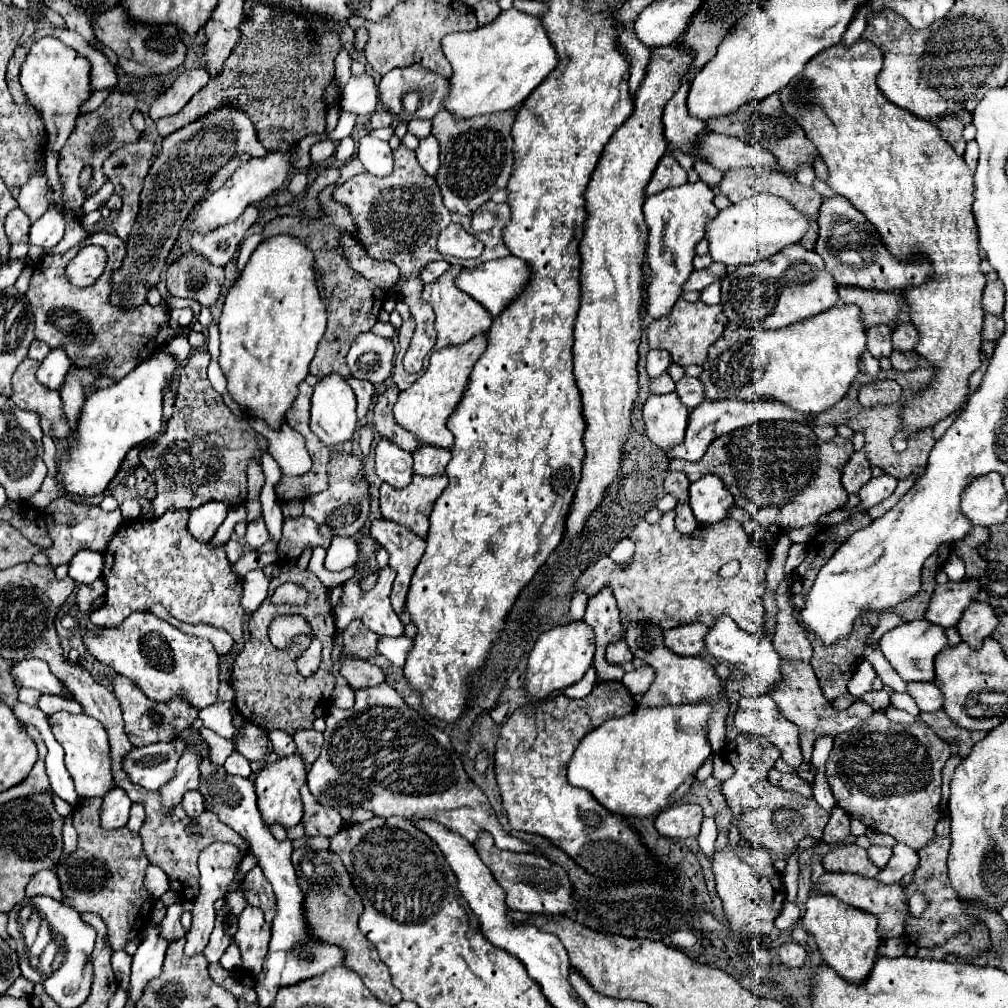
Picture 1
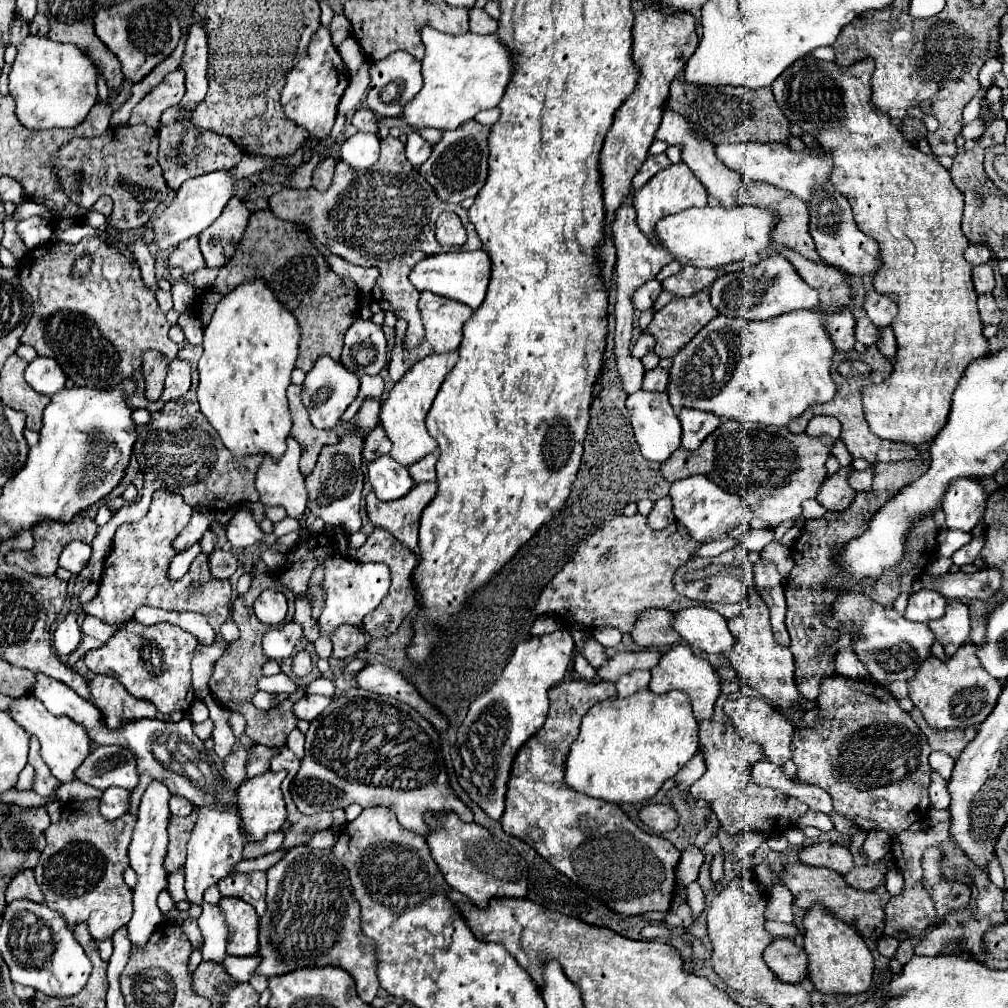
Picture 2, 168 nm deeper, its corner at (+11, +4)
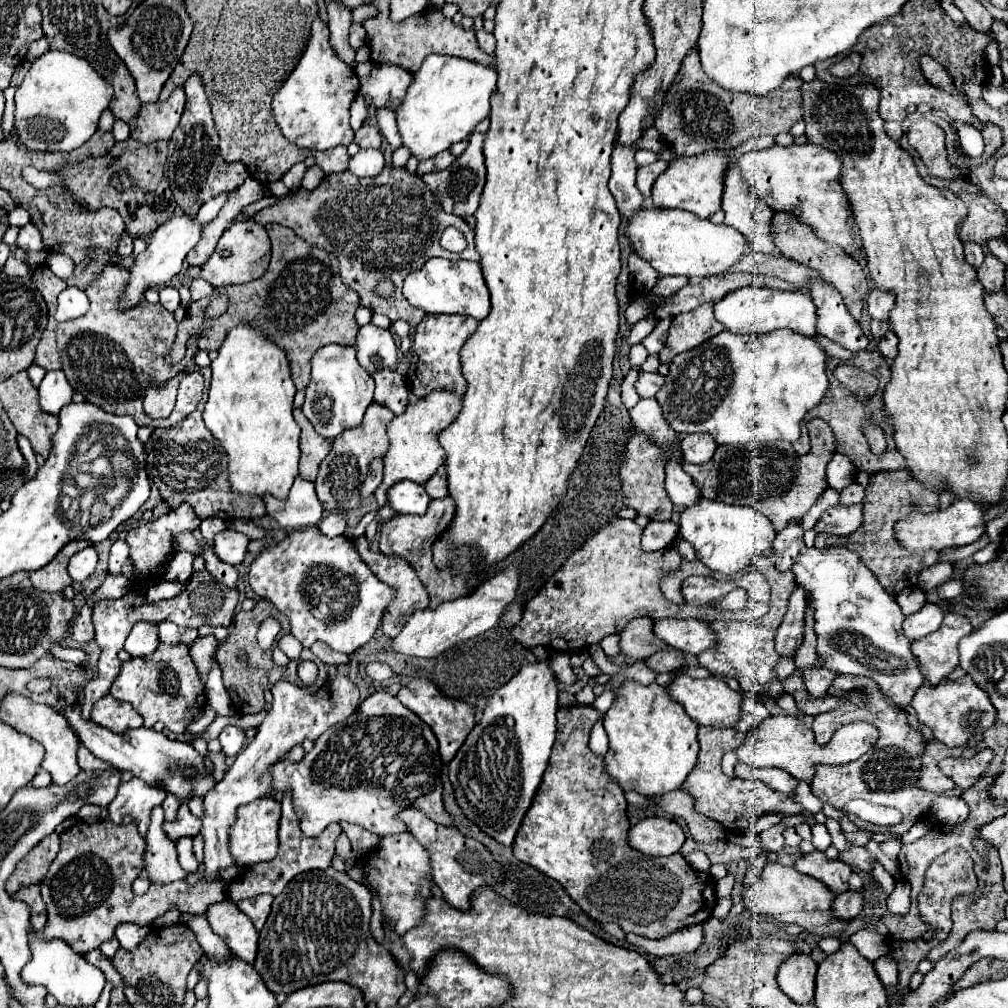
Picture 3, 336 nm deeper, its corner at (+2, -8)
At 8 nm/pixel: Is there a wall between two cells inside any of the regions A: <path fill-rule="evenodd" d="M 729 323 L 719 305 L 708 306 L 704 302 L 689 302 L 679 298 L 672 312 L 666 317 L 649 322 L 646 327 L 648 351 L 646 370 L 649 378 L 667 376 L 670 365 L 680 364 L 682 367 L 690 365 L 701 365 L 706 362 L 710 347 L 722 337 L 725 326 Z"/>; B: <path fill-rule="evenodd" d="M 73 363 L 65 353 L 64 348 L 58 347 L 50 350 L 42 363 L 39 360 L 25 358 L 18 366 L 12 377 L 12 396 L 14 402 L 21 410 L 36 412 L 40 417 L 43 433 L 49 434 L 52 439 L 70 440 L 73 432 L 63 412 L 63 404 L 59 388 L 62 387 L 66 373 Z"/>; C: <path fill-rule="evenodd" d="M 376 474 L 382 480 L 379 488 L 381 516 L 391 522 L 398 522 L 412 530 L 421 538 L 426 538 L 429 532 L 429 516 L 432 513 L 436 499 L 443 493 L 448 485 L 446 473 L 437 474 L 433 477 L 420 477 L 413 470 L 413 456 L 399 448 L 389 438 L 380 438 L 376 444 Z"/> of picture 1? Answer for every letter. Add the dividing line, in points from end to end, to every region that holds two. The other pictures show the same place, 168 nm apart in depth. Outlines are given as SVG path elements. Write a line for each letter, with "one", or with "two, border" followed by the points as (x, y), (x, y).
A: two, border (650, 349), (664, 349), (673, 362)
B: two, border (40, 363), (35, 376), (49, 388), (58, 390)
C: two, border (414, 473), (402, 488), (396, 488), (386, 481), (382, 481)

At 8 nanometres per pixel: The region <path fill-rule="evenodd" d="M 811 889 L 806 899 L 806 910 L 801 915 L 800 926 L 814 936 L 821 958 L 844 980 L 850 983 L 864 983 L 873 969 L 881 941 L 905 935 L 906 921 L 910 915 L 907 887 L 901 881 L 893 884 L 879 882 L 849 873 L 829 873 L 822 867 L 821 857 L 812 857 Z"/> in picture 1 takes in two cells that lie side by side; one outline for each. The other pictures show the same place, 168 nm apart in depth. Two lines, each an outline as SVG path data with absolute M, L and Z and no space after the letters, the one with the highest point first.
M812 857L811 889L806 899L806 910L801 915L800 926L809 935L814 936L821 958L844 980L850 983L864 983L868 973L873 969L874 962L881 945L877 934L878 918L838 900L834 894L817 889L818 879L825 873L821 857Z
M825 872L818 879L817 889L825 893L834 894L838 900L853 908L873 914L878 918L877 934L881 941L905 935L906 921L910 915L907 887L901 881L893 884L879 882L875 878L865 878L849 873Z

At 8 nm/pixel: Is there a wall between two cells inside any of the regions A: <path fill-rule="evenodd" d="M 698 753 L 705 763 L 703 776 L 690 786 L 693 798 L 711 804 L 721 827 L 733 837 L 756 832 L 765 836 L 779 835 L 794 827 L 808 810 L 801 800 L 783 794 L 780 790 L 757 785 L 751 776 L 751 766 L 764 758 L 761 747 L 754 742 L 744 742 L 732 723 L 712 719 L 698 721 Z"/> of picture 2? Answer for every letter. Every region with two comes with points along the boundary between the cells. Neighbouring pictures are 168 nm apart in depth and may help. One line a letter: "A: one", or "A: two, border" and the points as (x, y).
A: one

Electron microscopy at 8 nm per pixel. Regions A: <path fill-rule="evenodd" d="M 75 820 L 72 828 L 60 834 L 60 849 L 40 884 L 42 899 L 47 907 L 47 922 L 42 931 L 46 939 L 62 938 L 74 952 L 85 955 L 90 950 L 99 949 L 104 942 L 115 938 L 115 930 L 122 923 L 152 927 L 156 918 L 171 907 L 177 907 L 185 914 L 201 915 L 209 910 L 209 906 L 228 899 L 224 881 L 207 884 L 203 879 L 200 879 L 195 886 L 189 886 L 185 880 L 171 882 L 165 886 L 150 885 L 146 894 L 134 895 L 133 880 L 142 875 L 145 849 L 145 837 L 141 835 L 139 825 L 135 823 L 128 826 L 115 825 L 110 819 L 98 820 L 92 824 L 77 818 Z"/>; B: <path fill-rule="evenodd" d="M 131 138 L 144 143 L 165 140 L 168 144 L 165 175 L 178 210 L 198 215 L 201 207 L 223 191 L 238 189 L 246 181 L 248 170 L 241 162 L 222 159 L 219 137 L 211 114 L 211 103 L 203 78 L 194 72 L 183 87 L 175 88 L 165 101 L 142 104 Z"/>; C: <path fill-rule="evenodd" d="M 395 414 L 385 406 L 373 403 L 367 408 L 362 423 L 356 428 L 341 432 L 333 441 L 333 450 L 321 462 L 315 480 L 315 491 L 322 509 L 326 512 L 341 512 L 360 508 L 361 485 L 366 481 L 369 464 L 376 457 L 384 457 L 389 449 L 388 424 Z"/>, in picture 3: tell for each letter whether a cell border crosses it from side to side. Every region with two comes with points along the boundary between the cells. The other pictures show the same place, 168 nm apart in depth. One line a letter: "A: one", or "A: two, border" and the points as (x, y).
A: one
B: two, border (183, 87), (185, 93), (183, 112), (169, 141)
C: one

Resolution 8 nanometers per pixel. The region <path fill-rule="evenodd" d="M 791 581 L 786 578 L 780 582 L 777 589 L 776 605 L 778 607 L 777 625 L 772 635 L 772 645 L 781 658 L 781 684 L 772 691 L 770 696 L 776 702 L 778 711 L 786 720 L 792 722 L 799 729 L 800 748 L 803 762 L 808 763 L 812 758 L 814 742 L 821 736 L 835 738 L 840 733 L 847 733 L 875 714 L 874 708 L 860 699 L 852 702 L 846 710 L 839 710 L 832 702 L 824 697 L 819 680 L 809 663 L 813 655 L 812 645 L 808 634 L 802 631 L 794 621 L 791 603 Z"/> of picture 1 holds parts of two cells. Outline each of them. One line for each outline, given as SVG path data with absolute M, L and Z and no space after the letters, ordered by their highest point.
M786 578L777 589L777 625L772 635L772 645L781 661L802 661L809 663L813 655L808 634L794 621L791 603L791 581Z
M781 661L781 684L772 691L770 696L776 702L778 711L786 720L792 722L799 729L800 748L803 762L808 763L812 758L814 742L821 736L835 738L840 733L847 733L875 714L874 708L860 699L852 702L846 710L839 710L832 702L824 697L819 680L810 663L802 661Z

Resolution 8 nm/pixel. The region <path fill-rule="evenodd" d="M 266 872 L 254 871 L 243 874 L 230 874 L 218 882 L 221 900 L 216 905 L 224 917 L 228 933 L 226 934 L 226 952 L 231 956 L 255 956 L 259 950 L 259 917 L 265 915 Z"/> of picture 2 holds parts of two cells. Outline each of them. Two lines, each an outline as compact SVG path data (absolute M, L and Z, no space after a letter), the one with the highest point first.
M254 871L243 874L230 874L218 882L222 897L244 900L253 906L259 916L265 915L266 872Z
M222 897L216 905L221 910L221 915L224 917L228 933L226 934L226 952L231 956L255 956L259 950L259 915L255 912L253 906L232 897Z

